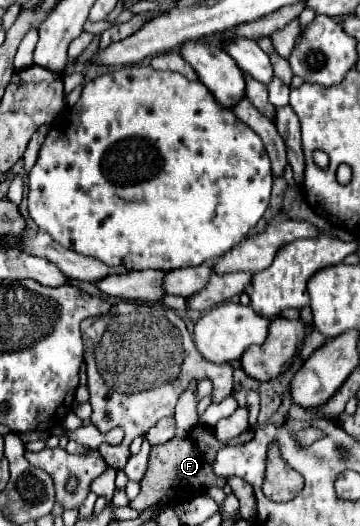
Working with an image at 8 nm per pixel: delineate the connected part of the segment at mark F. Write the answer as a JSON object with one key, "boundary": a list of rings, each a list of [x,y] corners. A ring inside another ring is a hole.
{"boundary":[[[197,424],[189,436],[185,438],[173,438],[165,444],[159,444],[159,446],[151,446],[151,452],[149,452],[149,462],[147,462],[147,472],[141,480],[141,492],[135,500],[129,502],[131,508],[135,510],[147,510],[149,506],[161,502],[163,498],[175,498],[179,494],[185,494],[185,492],[201,492],[201,490],[207,490],[211,486],[217,486],[217,488],[223,488],[225,486],[225,478],[219,478],[211,472],[211,464],[215,460],[215,454],[217,450],[223,446],[223,442],[217,440],[215,432]]]}

